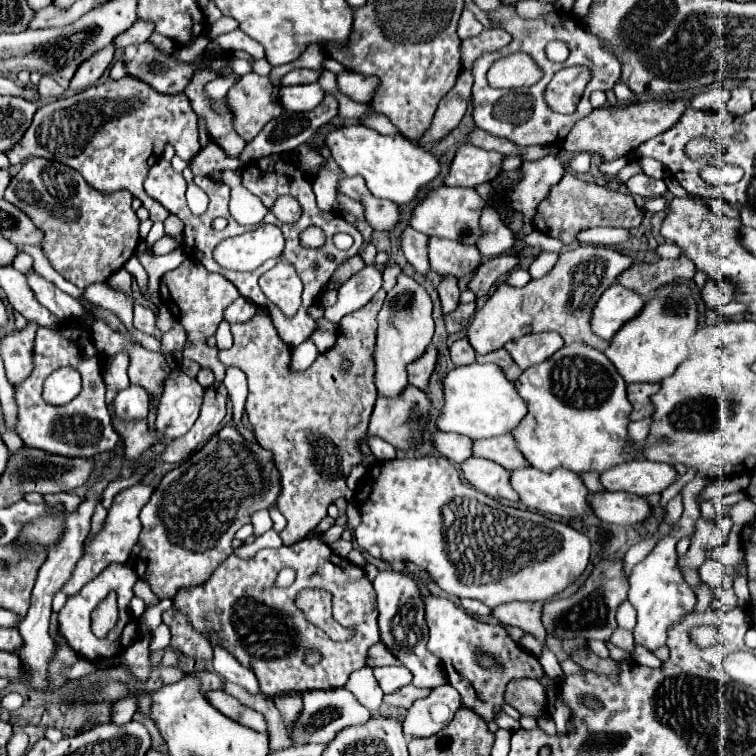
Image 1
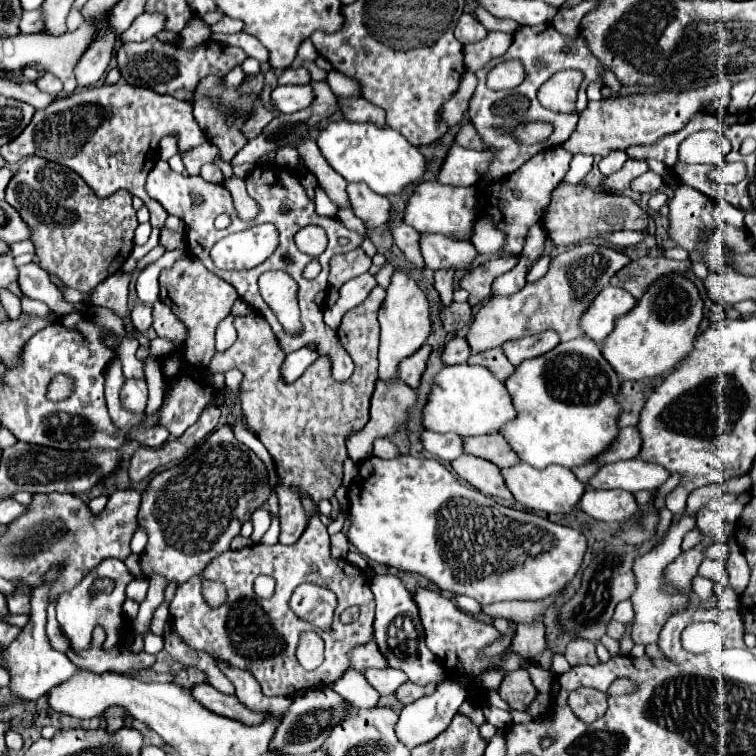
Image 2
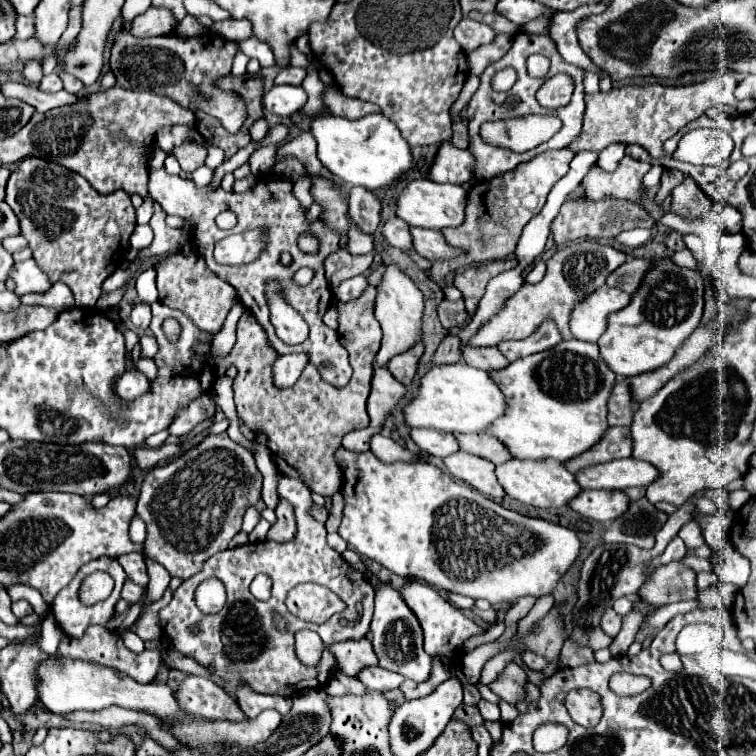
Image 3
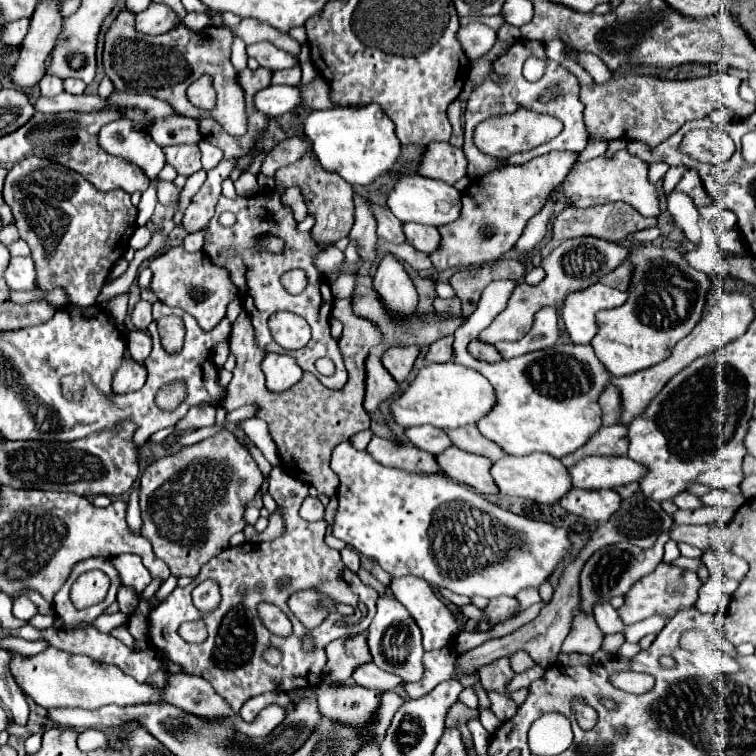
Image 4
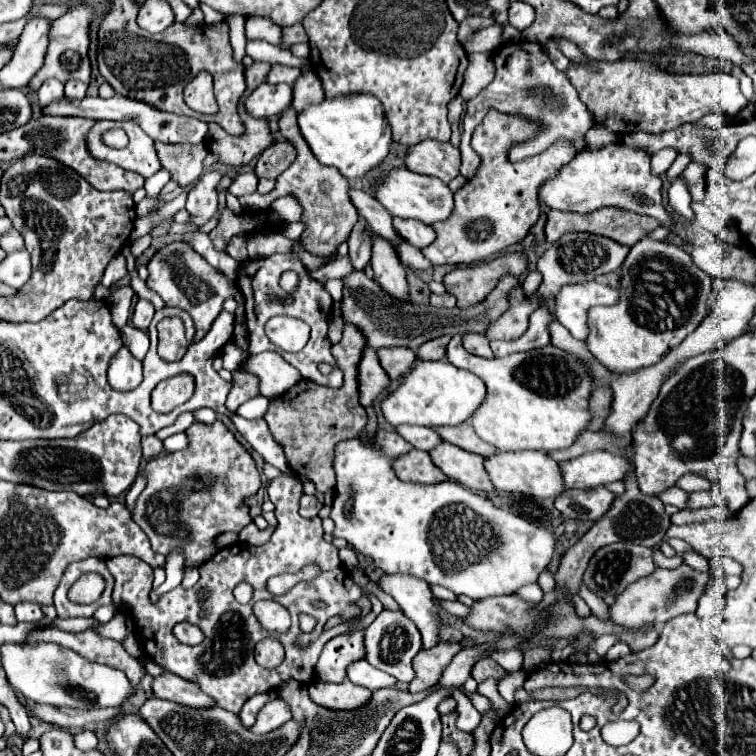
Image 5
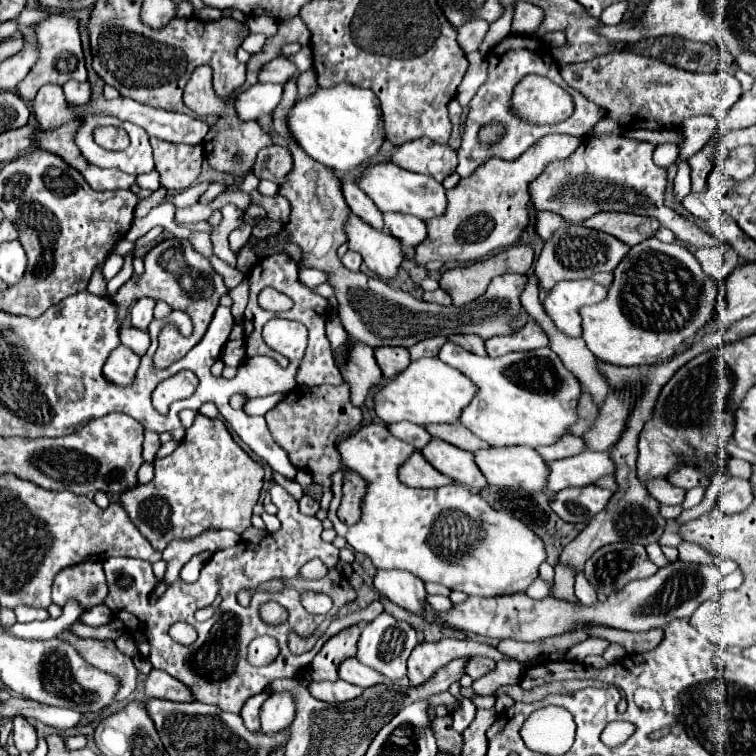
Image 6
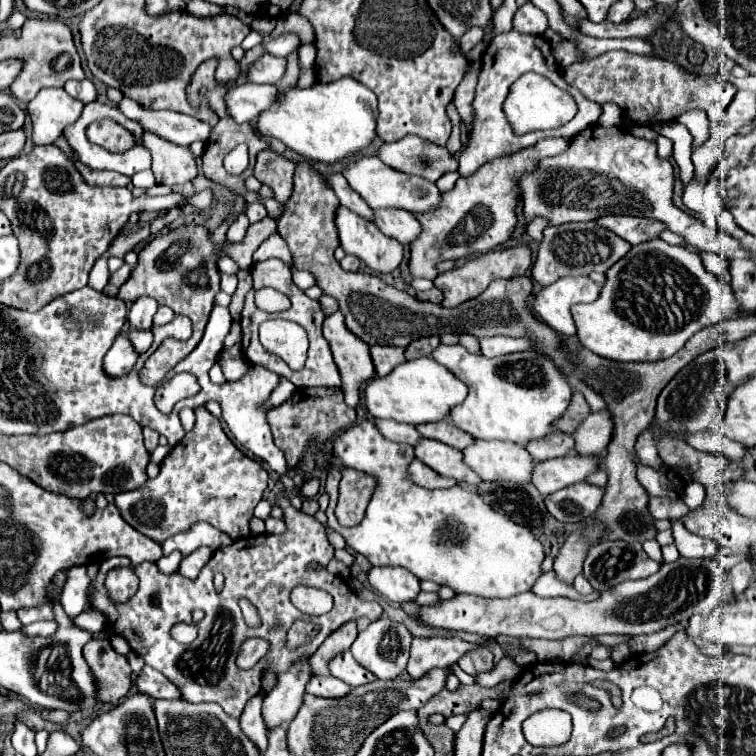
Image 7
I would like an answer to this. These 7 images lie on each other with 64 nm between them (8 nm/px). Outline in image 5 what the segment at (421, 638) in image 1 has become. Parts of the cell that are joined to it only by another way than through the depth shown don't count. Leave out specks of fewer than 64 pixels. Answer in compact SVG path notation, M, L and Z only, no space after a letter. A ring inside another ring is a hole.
M382 610L378 614L378 618L364 630L364 648L366 648L366 662L376 666L378 670L388 672L390 676L394 676L398 682L410 682L414 678L414 670L412 670L412 658L418 654L418 650L422 648L420 642L420 632L416 628L416 624L412 620L408 620L402 612L390 612L390 610Z

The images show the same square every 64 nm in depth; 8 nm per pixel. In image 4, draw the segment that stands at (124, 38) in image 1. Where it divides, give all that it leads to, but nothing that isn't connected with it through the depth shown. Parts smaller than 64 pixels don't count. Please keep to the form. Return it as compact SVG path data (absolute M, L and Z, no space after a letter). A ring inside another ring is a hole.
M152 2L144 12L136 14L136 30L142 34L164 34L178 24L178 16L166 4Z

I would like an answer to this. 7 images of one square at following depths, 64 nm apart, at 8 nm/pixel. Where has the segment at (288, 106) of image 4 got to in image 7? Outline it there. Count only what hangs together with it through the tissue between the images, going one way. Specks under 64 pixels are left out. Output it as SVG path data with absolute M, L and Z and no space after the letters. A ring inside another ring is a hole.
M240 84L230 86L224 102L228 114L238 122L256 120L256 116L266 110L276 94L276 86L260 86L260 84Z

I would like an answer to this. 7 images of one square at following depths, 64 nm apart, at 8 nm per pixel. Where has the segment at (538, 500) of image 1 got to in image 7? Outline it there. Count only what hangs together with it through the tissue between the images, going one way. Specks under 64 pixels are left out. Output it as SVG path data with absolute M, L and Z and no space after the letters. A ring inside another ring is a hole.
M474 440L474 444L470 444L470 448L462 450L464 456L464 464L468 464L468 468L472 468L482 480L512 480L518 484L530 482L532 470L534 470L534 460L530 458L530 454L524 450L524 446L520 444L512 444L512 442L500 442L500 440Z

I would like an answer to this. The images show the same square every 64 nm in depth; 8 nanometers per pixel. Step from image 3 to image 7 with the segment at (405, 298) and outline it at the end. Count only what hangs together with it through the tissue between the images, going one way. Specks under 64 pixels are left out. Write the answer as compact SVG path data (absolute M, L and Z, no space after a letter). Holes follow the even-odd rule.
M336 208L336 228L340 246L346 254L358 256L368 268L376 272L392 272L402 260L402 244L390 236L384 236L372 220L364 220L352 210Z

